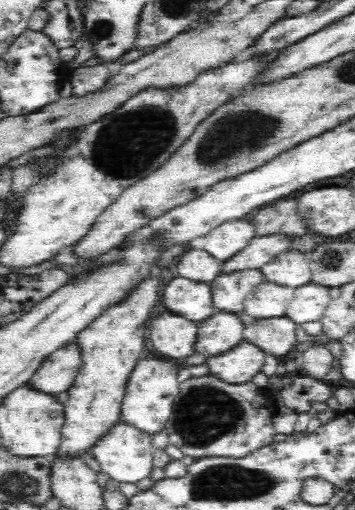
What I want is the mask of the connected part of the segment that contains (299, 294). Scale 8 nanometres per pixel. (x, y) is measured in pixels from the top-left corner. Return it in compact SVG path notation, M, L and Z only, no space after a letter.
M312 283L306 284L294 291L285 316L296 325L320 321L328 304L330 304L328 289Z

